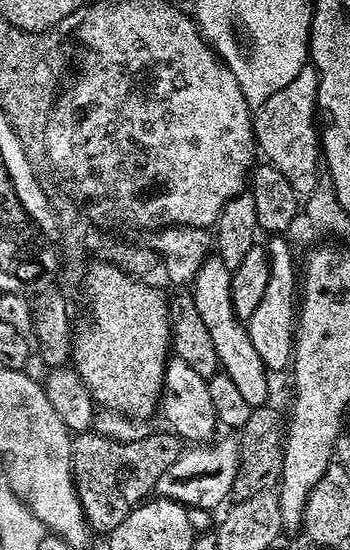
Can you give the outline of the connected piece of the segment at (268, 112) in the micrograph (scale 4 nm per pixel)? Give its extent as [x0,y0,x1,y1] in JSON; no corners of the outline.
[253,66,321,198]

